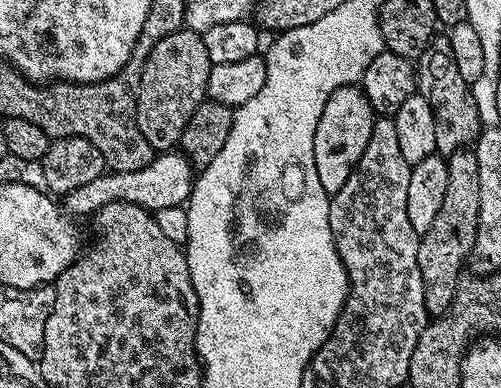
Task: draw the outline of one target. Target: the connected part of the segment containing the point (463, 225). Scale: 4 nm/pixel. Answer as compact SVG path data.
M461 149L447 156L448 176L446 177L446 197L430 229L420 236L418 245L418 269L422 273L424 300L429 316L445 315L454 301L458 281L465 270L464 262L469 262L476 244L478 213L480 212L480 186L478 185L478 157L475 150Z

